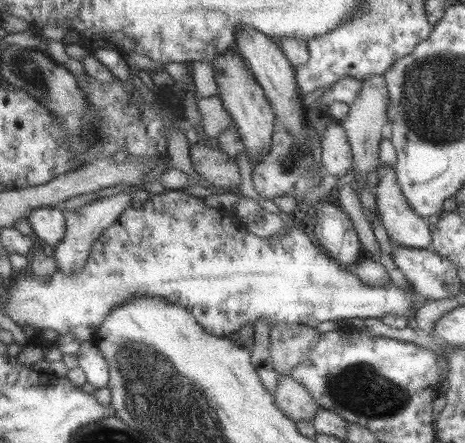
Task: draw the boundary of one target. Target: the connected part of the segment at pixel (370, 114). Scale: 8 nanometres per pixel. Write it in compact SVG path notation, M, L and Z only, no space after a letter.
M373 74L363 81L359 97L349 105L349 113L341 121L341 125L347 132L348 142L351 144L353 155L353 170L356 170L356 185L366 185L368 172L379 168L379 144L382 138L382 126L388 122L387 108L389 92L382 74Z

